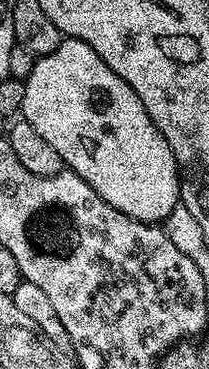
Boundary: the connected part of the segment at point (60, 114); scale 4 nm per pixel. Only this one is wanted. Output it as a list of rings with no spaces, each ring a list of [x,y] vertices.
[[[63,38],[52,53],[35,58],[32,73],[24,82],[21,118],[32,125],[32,129],[36,129],[36,133],[56,149],[56,153],[60,153],[66,167],[84,177],[84,181],[88,181],[88,185],[92,185],[92,189],[96,189],[112,209],[120,209],[120,213],[141,223],[158,225],[166,220],[174,207],[179,206],[178,162],[168,141],[152,117],[148,117],[140,97],[136,97],[134,90],[119,75],[112,73],[108,65],[104,65],[92,45],[79,39]]]

